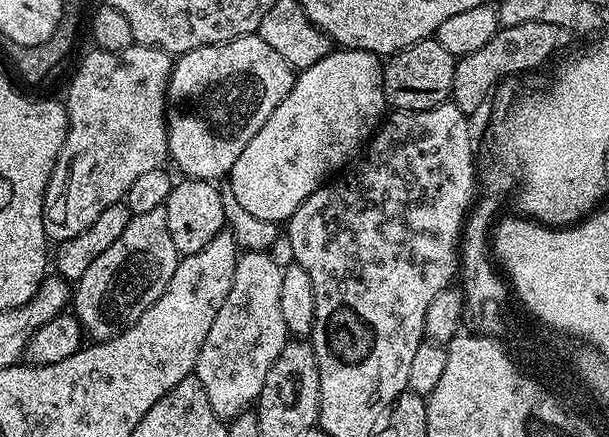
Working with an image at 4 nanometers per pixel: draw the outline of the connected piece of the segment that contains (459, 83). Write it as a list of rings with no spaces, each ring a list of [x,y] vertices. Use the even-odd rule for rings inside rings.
[[[518,23],[497,29],[486,47],[478,47],[478,51],[457,60],[451,104],[457,105],[463,113],[475,115],[483,107],[484,100],[491,95],[492,88],[503,77],[528,73],[531,69],[546,64],[551,59],[552,52],[560,45],[560,33],[561,26],[554,23]]]

